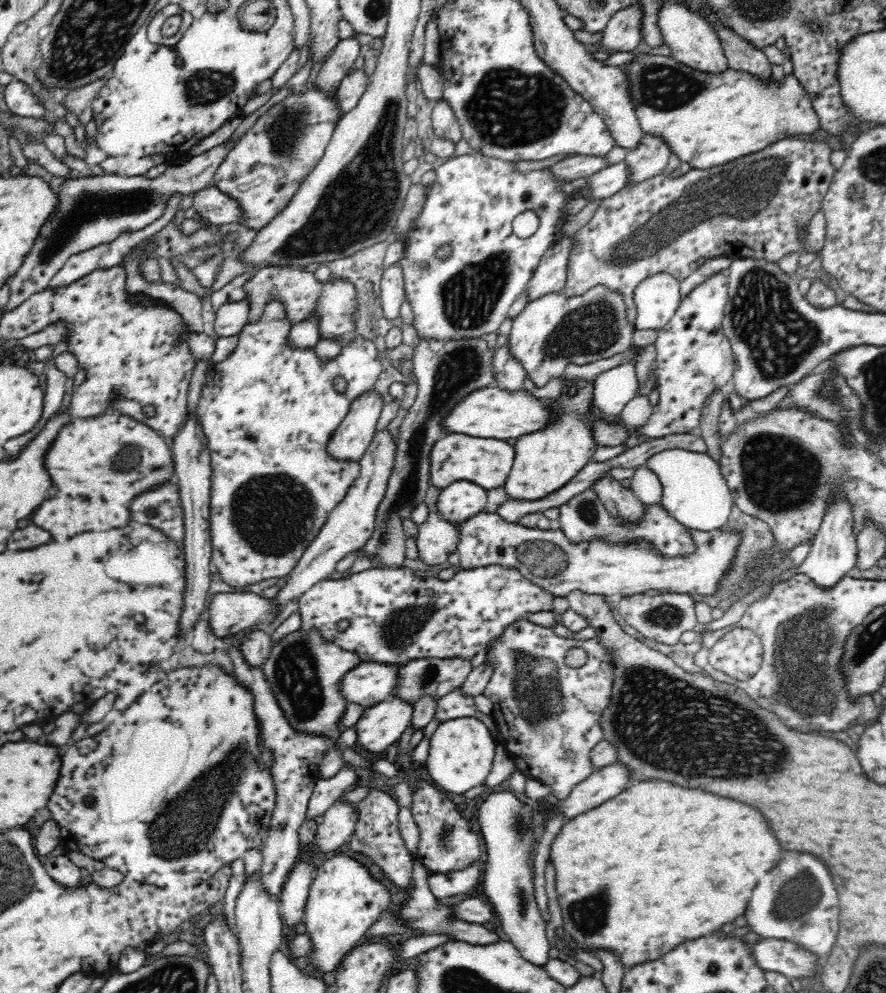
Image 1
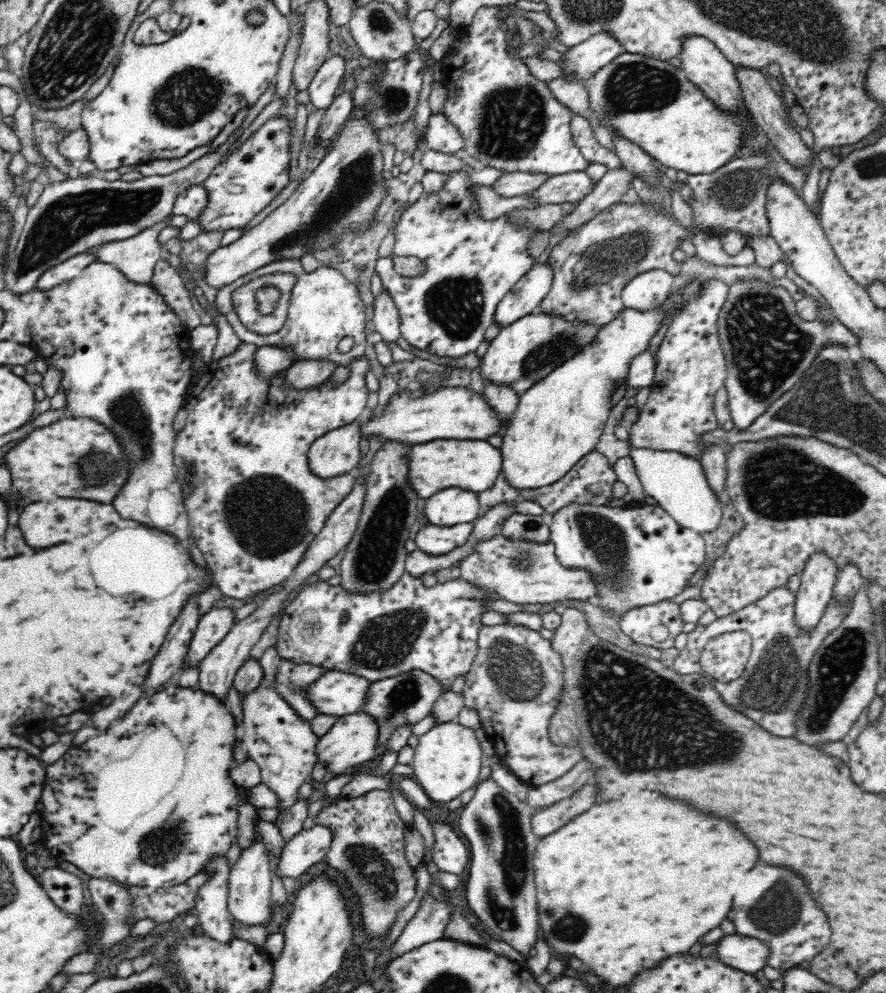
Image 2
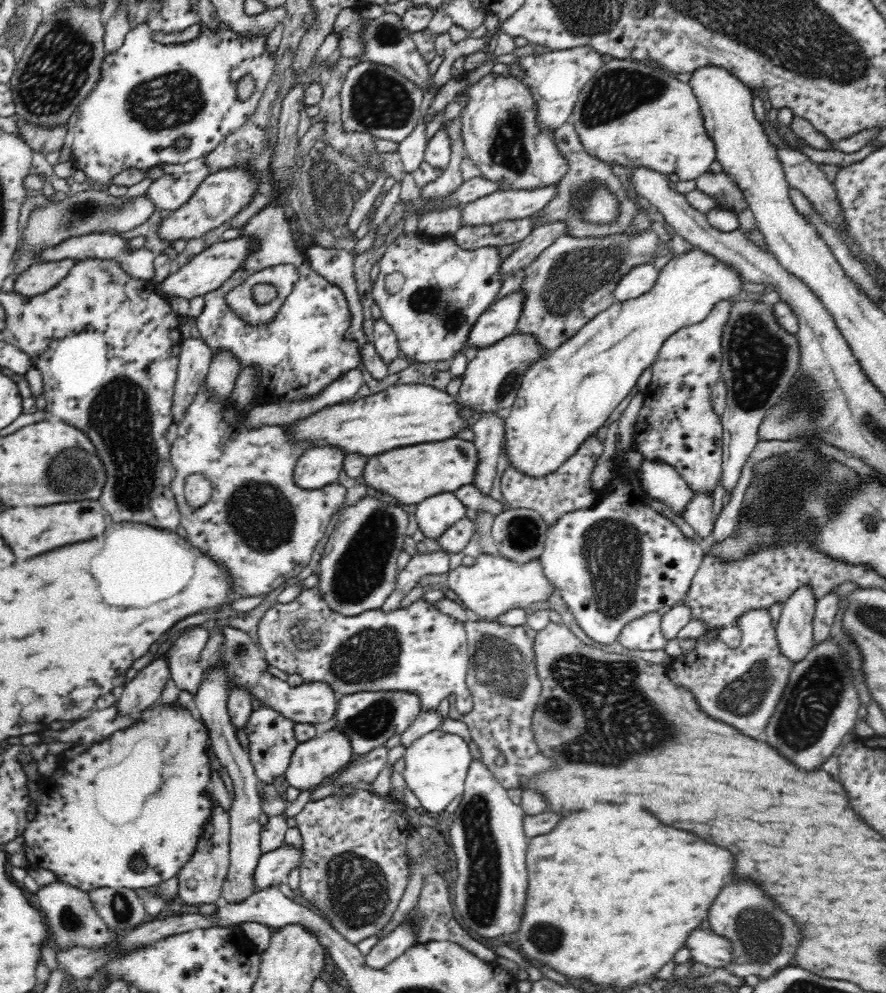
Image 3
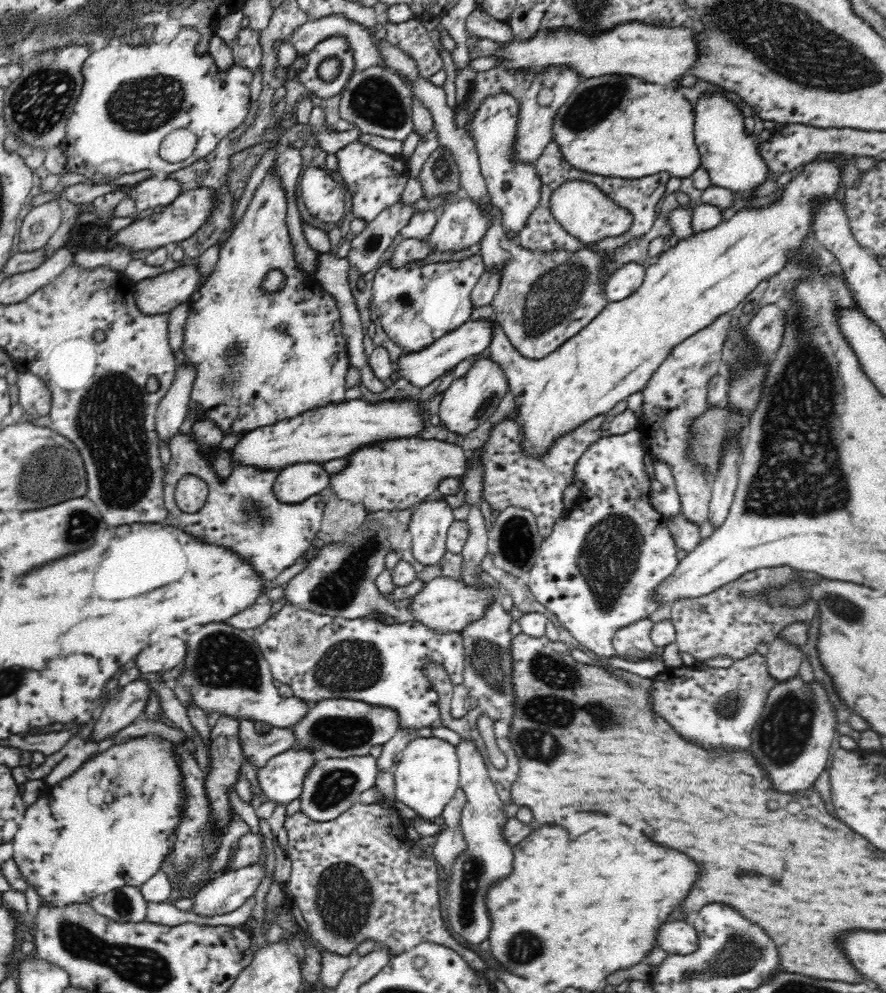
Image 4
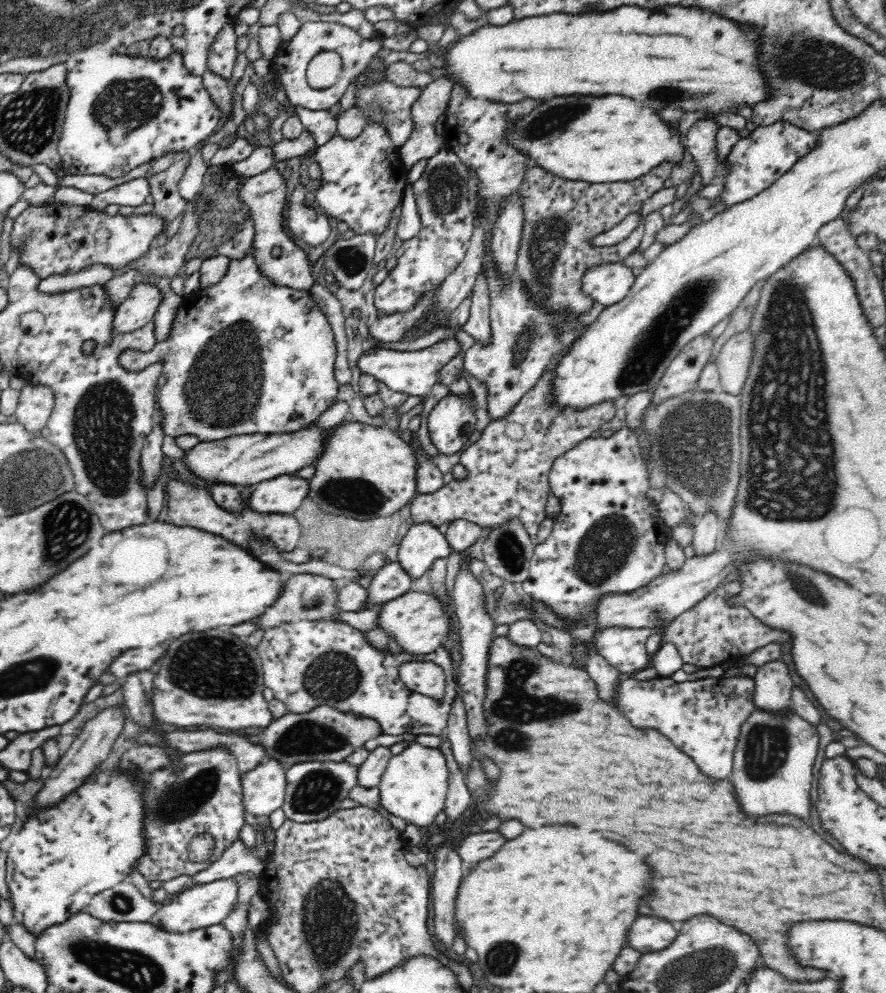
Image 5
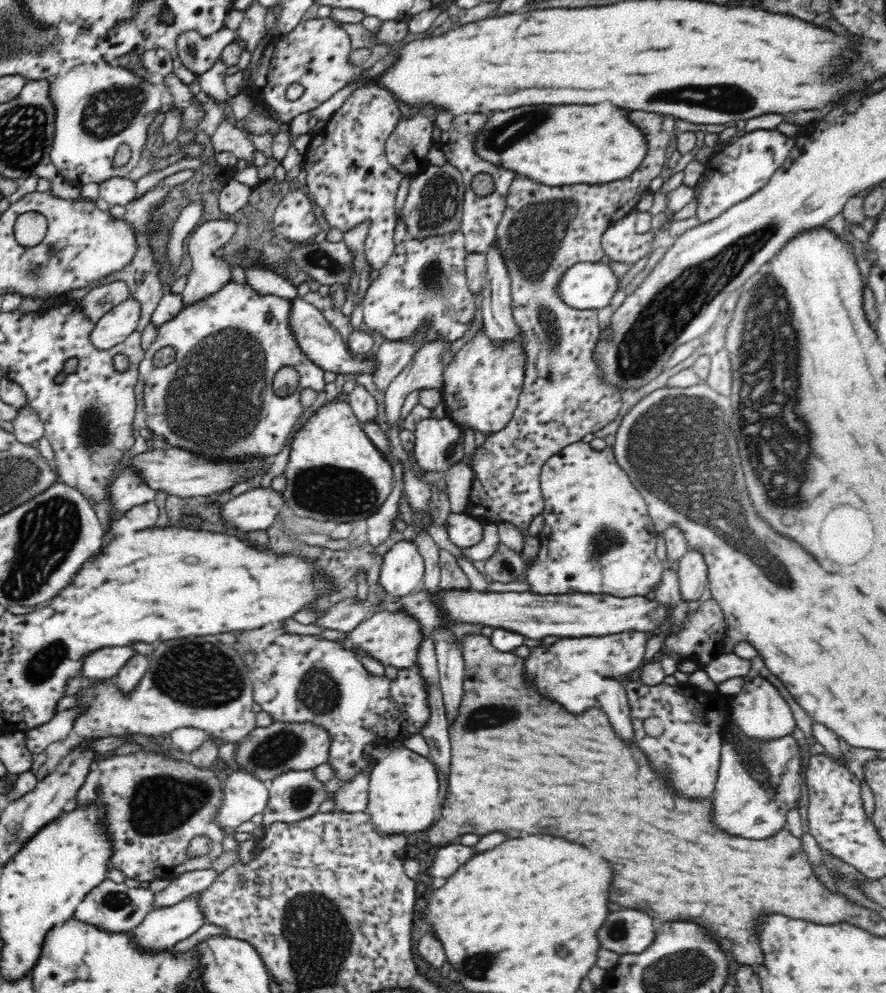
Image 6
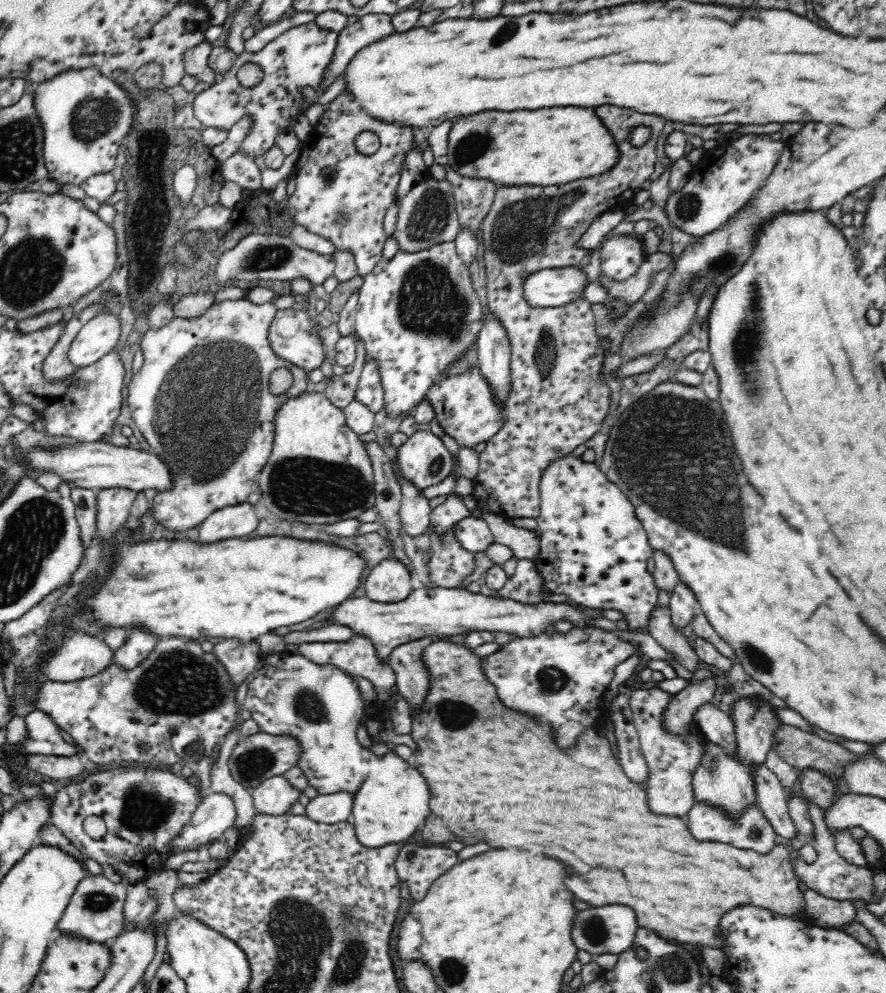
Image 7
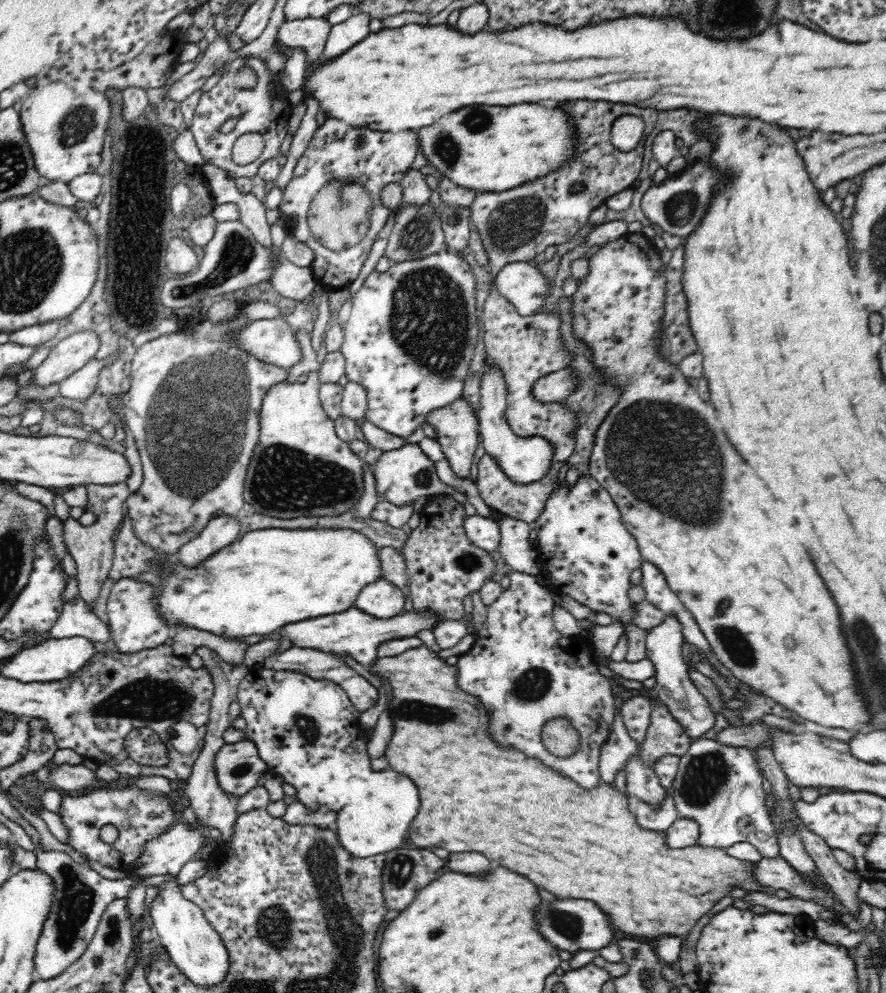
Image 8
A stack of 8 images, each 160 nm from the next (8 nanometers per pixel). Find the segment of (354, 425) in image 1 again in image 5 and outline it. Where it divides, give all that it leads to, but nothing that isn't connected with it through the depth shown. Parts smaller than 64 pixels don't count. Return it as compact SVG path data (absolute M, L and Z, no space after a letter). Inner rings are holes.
M284 474L256 484L246 506L257 514L292 514L306 499L308 489L304 478Z

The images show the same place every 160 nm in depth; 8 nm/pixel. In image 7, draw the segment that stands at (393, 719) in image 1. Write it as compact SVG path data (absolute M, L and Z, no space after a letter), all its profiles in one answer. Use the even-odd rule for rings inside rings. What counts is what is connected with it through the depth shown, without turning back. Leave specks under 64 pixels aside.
M209 792L192 812L190 820L178 830L168 845L172 854L179 855L186 851L210 844L228 830L236 820L234 802L226 794Z

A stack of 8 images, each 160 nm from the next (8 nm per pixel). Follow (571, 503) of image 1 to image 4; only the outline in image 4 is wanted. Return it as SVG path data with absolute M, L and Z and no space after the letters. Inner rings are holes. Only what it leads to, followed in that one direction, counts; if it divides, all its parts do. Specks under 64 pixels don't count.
M634 429L626 434L609 435L600 438L597 442L588 446L583 456L576 462L573 469L573 484L577 481L582 483L579 498L571 509L553 526L553 531L541 542L536 562L529 572L528 584L529 590L535 599L545 608L547 608L559 623L574 637L582 646L585 646L599 656L600 659L612 658L616 655L614 647L612 647L612 636L622 626L628 626L636 620L648 618L654 610L658 608L658 603L652 599L654 589L656 589L668 576L674 573L674 568L678 566L678 558L676 558L676 543L674 537L668 528L668 519L659 514L649 502L649 495L653 492L650 489L651 478L646 467L646 459L648 458L648 450L645 449L641 434Z

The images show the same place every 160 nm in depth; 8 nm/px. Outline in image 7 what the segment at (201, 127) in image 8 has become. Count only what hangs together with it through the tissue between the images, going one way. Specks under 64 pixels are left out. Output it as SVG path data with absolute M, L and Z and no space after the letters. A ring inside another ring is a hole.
M310 23L302 24L290 28L256 53L244 50L242 54L236 54L232 66L223 73L222 82L214 83L194 98L194 116L200 121L202 128L217 128L227 132L240 119L250 119L252 126L236 151L252 159L265 154L276 144L276 136L291 129L302 113L300 100L303 95L300 88L306 84L315 90L320 88L320 78L324 74L324 68L330 64L337 37L336 32L321 30ZM248 62L260 66L264 78L258 86L244 89L244 86L239 85L236 73L241 66L248 66Z

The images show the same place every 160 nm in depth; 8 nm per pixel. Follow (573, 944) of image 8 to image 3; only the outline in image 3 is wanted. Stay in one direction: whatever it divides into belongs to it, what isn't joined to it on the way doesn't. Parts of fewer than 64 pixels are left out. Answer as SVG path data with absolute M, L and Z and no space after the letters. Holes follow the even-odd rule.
M696 928L685 941L691 959L708 967L720 968L733 962L731 945L726 938L717 936L710 929Z

